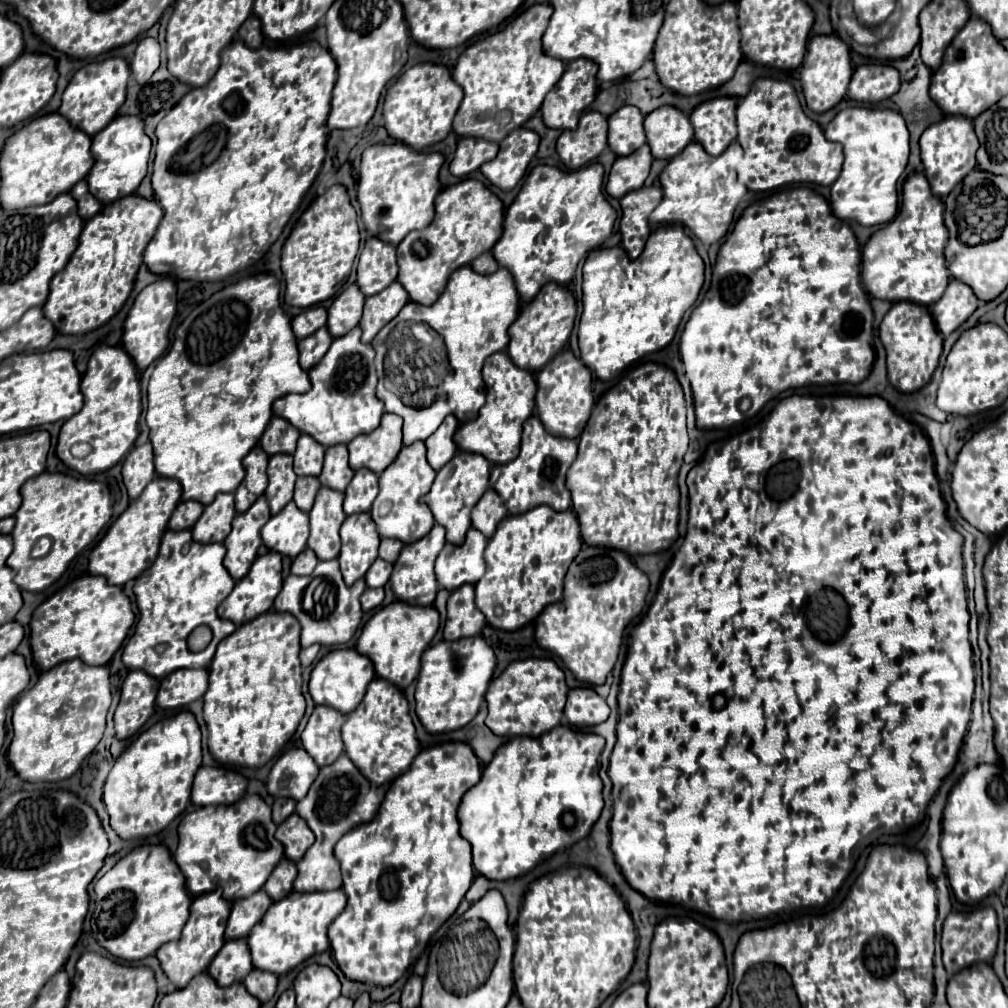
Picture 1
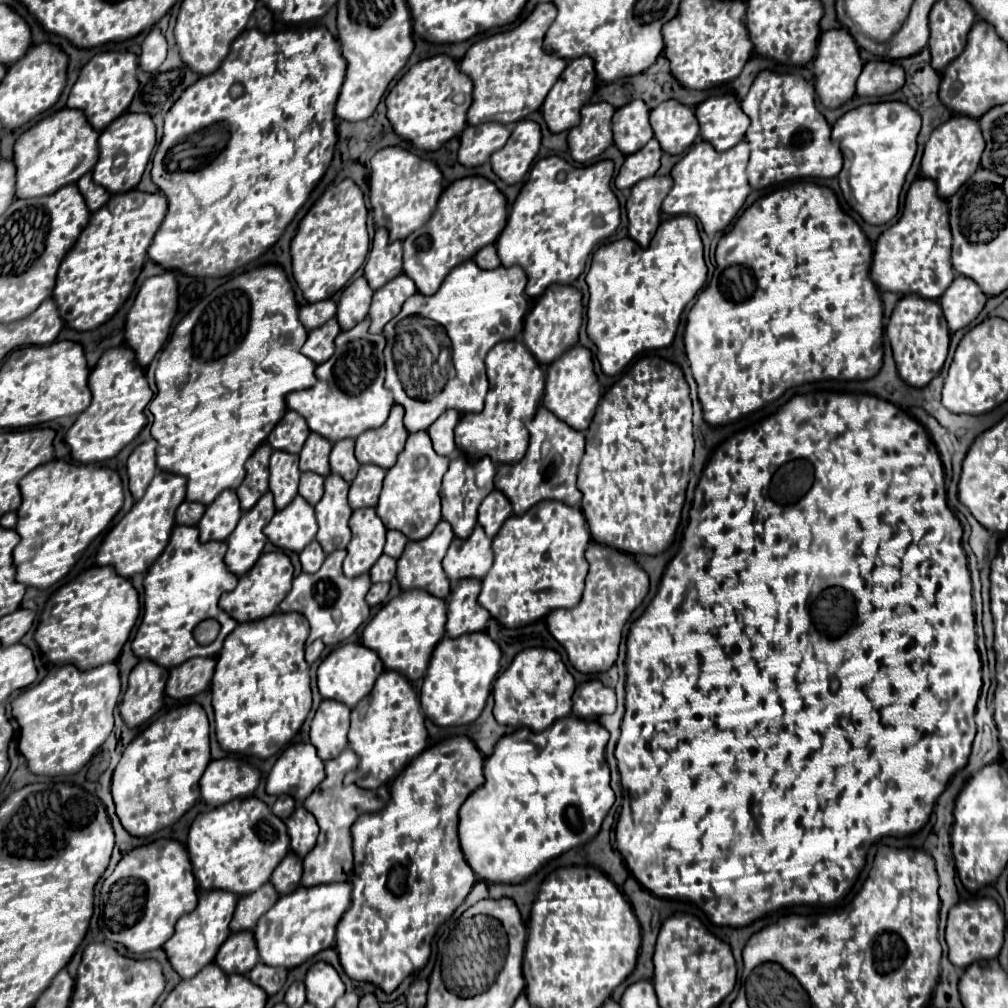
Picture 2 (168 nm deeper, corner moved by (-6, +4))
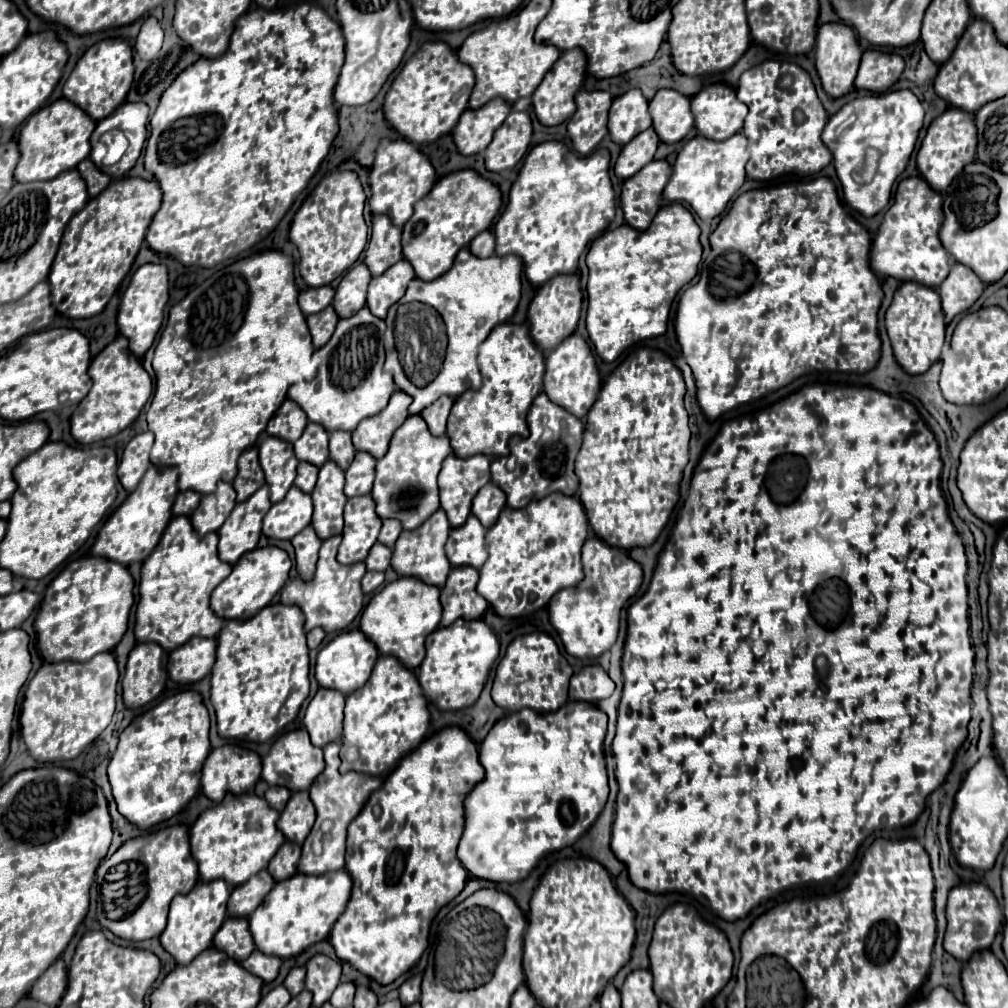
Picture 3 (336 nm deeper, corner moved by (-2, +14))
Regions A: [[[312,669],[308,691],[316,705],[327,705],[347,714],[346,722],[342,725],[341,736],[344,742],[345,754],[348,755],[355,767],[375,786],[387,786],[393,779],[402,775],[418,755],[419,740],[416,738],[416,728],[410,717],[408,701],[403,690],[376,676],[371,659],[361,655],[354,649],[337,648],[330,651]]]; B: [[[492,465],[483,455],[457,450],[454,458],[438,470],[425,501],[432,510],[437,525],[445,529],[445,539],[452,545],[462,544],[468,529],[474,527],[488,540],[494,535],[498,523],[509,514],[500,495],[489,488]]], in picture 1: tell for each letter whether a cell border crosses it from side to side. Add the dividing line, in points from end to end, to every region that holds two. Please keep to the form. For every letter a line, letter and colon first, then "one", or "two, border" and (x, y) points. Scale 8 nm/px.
A: two, border (377, 677), (367, 685), (361, 701), (347, 714)
B: two, border (489, 488), (470, 511), (471, 526)

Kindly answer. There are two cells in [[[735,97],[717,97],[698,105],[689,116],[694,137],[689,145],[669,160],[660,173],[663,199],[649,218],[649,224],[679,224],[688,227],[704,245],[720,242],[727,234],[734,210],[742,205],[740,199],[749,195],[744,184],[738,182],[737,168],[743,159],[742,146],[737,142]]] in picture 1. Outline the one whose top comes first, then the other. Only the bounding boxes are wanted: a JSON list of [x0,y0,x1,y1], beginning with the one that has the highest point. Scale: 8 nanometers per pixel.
[[689,97,737,157],[649,140,749,245]]

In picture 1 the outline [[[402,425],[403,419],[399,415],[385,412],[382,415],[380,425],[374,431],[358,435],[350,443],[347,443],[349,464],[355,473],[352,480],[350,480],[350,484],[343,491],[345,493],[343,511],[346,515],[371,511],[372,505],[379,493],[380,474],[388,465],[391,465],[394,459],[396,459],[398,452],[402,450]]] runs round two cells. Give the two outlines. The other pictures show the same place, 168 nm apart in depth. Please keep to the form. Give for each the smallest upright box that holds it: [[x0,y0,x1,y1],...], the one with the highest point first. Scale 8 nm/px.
[[347,412,403,476],[343,469,379,515]]

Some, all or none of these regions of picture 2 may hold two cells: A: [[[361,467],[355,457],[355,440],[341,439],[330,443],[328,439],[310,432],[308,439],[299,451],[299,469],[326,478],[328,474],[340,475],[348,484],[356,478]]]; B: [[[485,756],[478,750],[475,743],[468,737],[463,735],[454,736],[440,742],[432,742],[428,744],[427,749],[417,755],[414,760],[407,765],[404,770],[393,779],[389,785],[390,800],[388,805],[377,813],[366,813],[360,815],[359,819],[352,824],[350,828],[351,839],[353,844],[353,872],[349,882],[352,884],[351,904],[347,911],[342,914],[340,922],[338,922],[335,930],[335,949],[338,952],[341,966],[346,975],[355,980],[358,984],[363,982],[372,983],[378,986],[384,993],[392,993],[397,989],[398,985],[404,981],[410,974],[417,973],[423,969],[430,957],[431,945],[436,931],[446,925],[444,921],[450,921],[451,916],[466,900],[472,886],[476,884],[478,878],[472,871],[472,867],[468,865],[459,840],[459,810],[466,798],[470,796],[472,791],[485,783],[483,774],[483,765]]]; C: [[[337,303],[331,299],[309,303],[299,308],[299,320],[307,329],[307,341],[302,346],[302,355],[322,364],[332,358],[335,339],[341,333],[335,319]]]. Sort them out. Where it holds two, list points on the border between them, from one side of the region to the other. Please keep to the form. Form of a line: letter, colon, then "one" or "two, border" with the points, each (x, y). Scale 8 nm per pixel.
A: two, border (333, 444), (328, 455), (328, 465), (331, 473)
B: one
C: two, border (334, 317), (332, 316), (307, 332)

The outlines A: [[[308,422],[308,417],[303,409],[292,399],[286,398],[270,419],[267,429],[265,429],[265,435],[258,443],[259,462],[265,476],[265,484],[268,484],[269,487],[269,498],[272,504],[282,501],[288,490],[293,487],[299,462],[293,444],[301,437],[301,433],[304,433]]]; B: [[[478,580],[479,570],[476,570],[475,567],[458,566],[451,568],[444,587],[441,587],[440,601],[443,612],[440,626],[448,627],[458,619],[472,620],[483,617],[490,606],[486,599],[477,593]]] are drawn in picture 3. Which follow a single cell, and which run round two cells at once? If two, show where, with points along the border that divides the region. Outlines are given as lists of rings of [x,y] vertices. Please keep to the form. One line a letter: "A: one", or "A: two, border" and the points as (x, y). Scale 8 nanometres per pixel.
A: two, border (265, 435), (277, 436), (288, 440), (292, 444)
B: one

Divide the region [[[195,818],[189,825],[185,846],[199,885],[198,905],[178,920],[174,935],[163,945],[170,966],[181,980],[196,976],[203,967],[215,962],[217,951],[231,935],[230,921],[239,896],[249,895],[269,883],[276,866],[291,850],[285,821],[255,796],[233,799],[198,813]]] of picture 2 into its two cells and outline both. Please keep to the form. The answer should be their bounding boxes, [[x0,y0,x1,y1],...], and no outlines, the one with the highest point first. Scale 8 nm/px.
[[185,796,291,896],[163,890,239,980]]

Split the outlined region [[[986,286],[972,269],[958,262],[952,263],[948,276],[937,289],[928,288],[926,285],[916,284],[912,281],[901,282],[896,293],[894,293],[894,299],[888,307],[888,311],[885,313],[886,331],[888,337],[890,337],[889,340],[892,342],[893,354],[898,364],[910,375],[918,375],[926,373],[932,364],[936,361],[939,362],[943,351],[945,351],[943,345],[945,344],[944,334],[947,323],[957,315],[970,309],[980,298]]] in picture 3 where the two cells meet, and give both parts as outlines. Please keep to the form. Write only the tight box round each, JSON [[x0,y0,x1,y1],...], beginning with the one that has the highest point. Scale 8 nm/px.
[[937,262,987,322],[885,281,948,375]]

